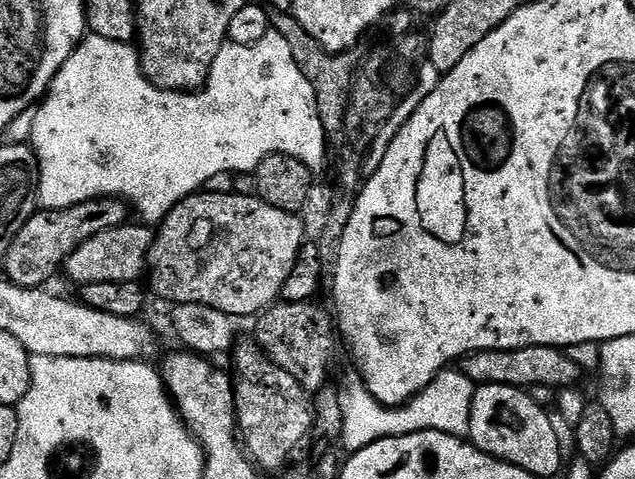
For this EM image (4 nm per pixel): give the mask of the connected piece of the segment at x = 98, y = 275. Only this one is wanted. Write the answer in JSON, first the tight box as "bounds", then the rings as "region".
{"bounds":[64,221,155,285],"region":[[[127,221],[121,227],[110,227],[104,233],[96,233],[76,253],[66,259],[64,275],[77,285],[112,281],[113,283],[137,283],[147,274],[150,250],[154,244],[155,232],[149,231],[141,222]]]}

